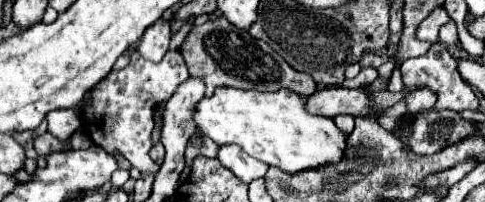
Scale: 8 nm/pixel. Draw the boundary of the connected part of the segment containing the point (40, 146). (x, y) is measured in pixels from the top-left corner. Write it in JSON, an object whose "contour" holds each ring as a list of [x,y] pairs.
{"contour":[[[46,132],[42,136],[38,136],[34,140],[34,148],[40,156],[48,156],[52,152],[62,152],[62,150],[70,150],[70,138],[68,140],[58,140],[54,134]]]}

